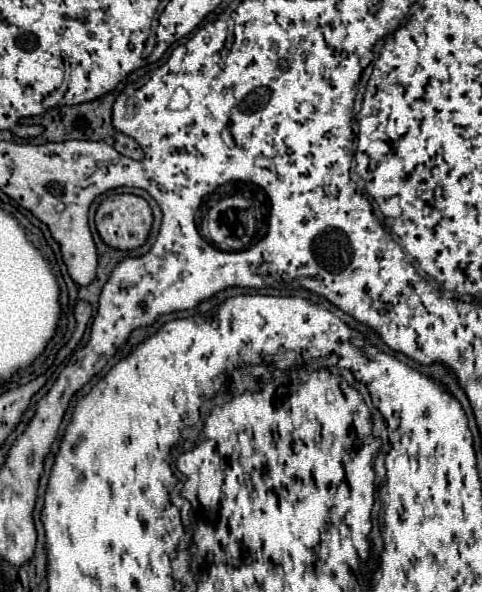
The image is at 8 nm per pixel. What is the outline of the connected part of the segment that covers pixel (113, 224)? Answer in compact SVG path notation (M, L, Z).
M114 193L100 203L94 223L106 245L130 251L144 245L148 239L152 209L138 195Z

